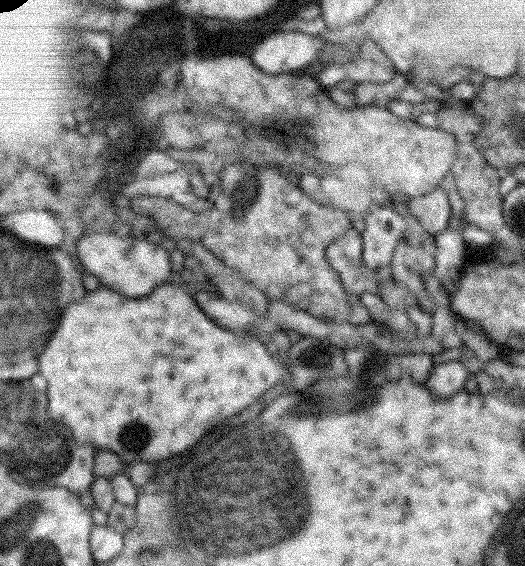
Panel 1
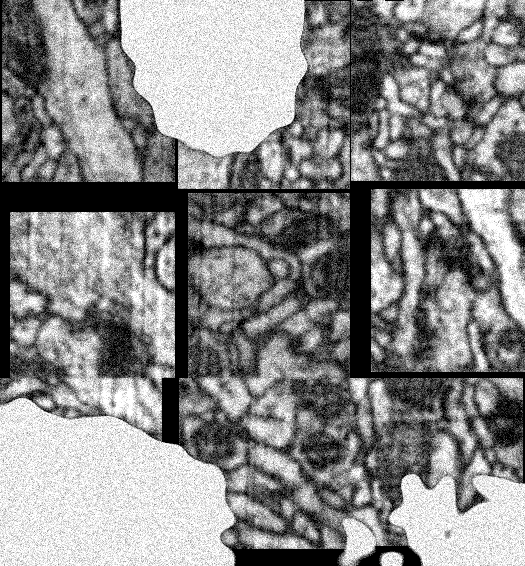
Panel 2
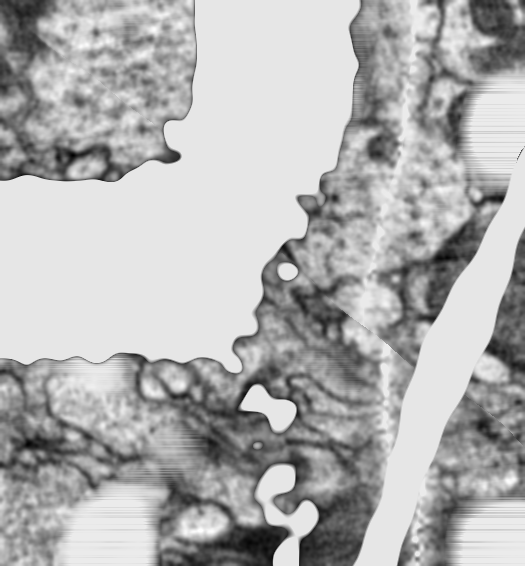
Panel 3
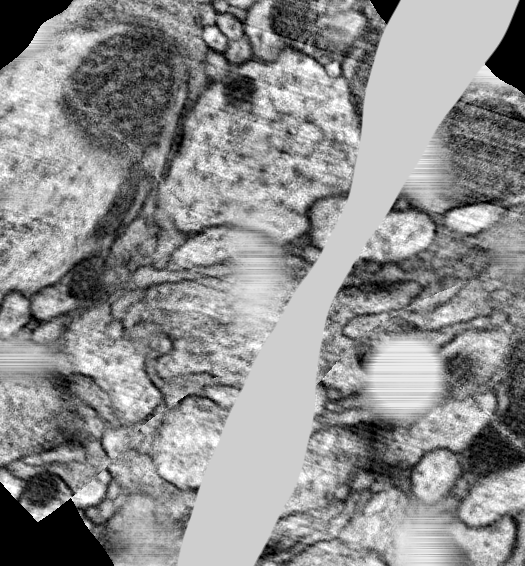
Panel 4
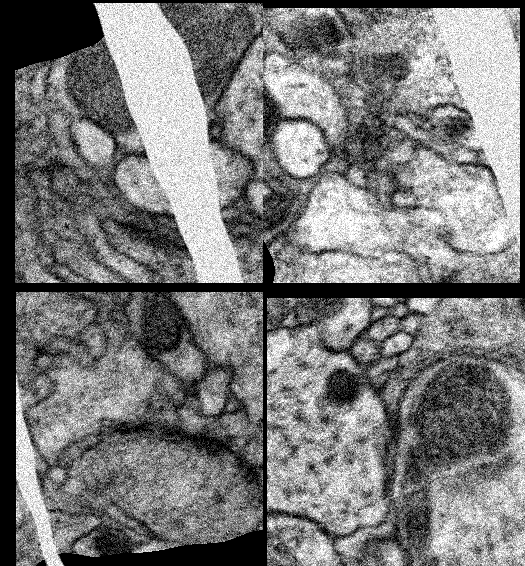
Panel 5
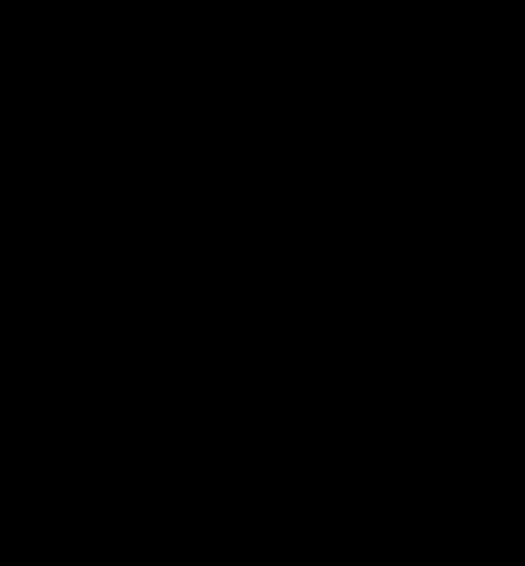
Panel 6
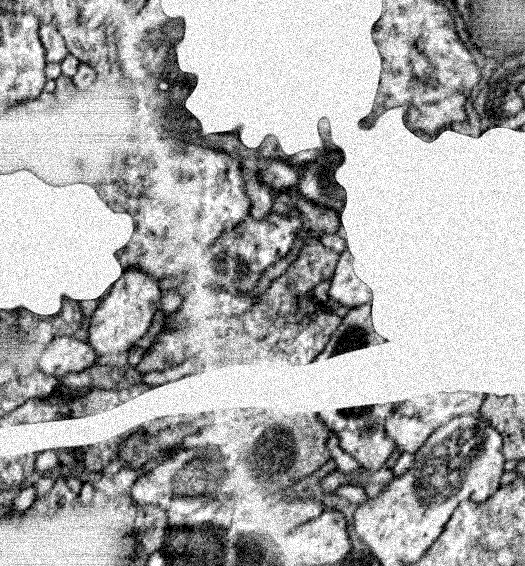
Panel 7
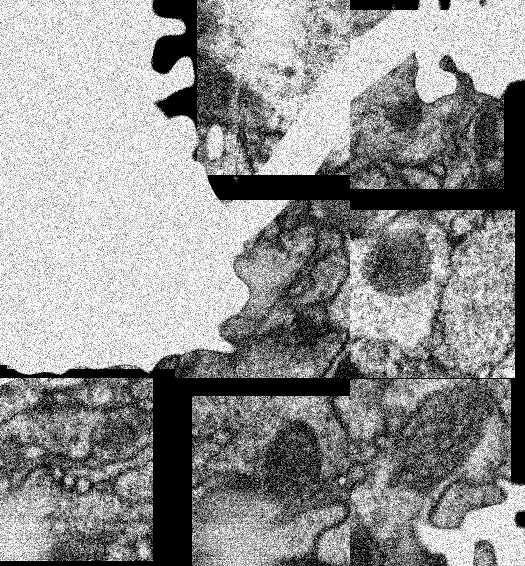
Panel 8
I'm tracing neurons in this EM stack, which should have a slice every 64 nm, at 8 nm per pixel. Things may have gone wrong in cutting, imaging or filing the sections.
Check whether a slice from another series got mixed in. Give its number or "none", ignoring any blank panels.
2

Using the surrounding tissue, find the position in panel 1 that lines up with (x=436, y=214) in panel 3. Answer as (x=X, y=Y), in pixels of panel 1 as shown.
(x=71, y=354)

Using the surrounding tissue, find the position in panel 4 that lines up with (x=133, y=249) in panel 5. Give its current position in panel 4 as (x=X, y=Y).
(x=385, y=302)

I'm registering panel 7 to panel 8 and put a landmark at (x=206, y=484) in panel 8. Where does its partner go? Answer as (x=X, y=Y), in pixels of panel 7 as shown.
(x=176, y=459)

